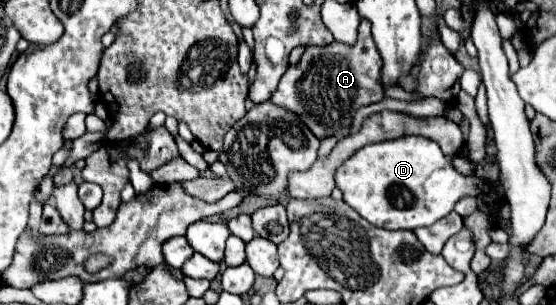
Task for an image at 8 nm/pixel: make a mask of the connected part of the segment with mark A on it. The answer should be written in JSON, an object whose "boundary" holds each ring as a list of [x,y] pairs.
{"boundary":[[[361,20],[355,46],[341,46],[339,42],[331,46],[307,46],[301,62],[289,66],[283,74],[273,92],[273,102],[293,110],[317,138],[325,138],[335,134],[339,126],[351,126],[357,108],[383,100],[381,66],[383,62],[371,38],[371,28],[363,28]]]}

